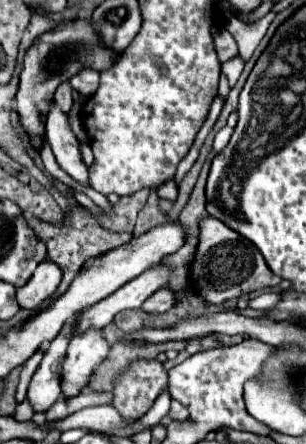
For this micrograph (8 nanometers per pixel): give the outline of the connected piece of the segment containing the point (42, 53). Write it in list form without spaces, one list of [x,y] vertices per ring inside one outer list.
[[[78,19],[72,21],[44,35],[40,35],[36,39],[36,43],[28,49],[26,59],[24,59],[24,69],[20,73],[20,89],[16,93],[16,101],[18,101],[18,113],[22,119],[24,129],[28,131],[32,145],[36,149],[40,149],[42,145],[42,135],[44,135],[44,121],[46,121],[46,93],[54,93],[56,87],[70,79],[74,73],[78,73],[78,69],[82,67],[92,67],[96,71],[102,71],[106,67],[110,67],[114,61],[118,59],[116,53],[110,53],[100,41],[98,35],[90,29],[90,21],[88,19]]]

